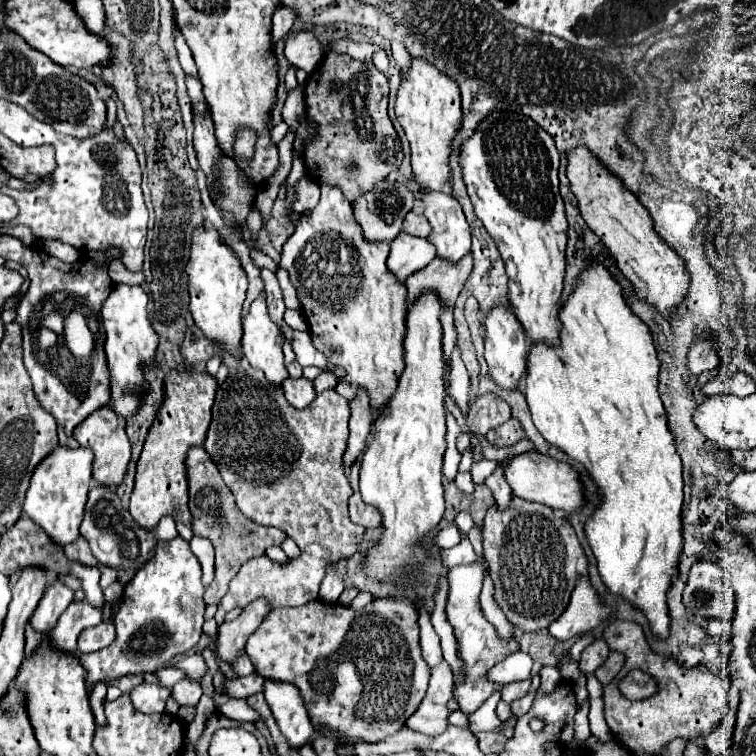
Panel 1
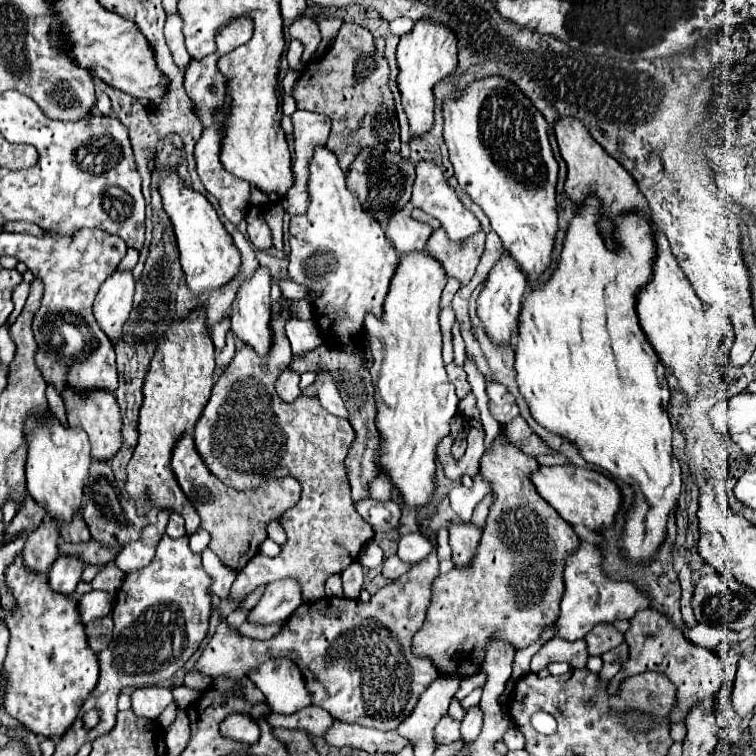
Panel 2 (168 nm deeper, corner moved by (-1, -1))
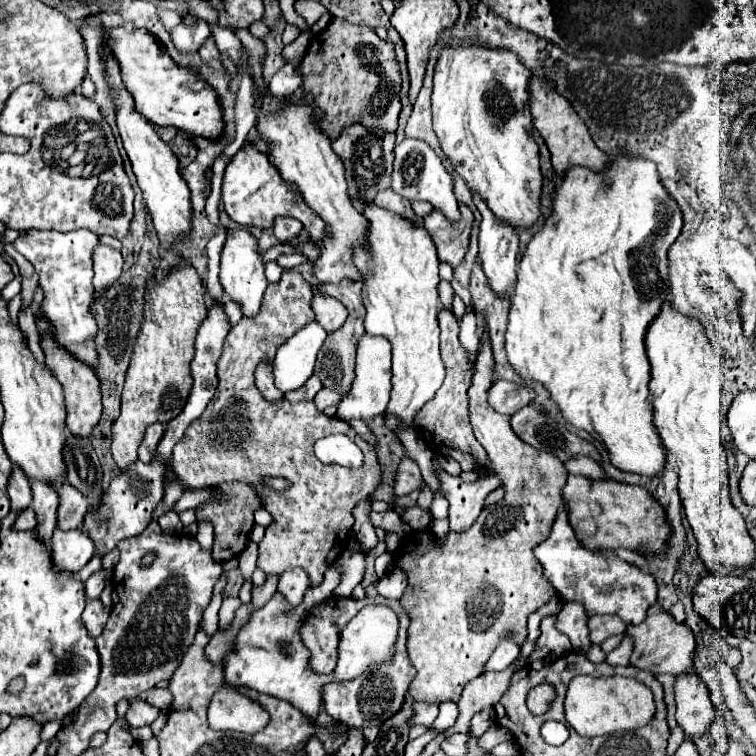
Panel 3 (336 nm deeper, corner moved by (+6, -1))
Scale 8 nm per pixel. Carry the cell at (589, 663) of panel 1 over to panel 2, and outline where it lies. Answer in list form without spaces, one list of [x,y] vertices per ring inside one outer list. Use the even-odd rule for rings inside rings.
[[[600,623],[584,639],[588,643],[590,655],[602,655],[602,653],[618,647],[624,641],[624,635],[620,631],[616,631],[616,627],[612,623]]]

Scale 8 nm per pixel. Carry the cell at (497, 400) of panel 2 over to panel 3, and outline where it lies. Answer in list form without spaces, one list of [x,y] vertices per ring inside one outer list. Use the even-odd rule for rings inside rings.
[[[497,379],[489,387],[489,405],[503,415],[513,415],[525,405],[529,405],[533,399],[533,393],[521,385]]]

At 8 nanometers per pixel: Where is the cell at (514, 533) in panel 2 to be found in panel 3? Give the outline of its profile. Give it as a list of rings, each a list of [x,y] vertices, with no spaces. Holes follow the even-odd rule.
[[[483,339],[483,347],[475,361],[473,383],[469,387],[469,409],[471,425],[475,439],[483,445],[495,475],[501,479],[501,485],[507,487],[507,497],[489,505],[481,511],[479,519],[465,533],[449,533],[445,539],[437,539],[433,533],[413,531],[403,539],[403,557],[399,565],[409,577],[409,587],[405,589],[401,601],[411,615],[411,625],[407,631],[407,651],[411,665],[417,669],[417,677],[409,685],[409,695],[421,701],[459,701],[463,687],[483,673],[483,665],[495,651],[501,639],[509,637],[517,645],[523,645],[527,639],[527,617],[537,611],[541,605],[549,603],[555,597],[555,589],[541,579],[541,565],[533,555],[533,549],[549,537],[551,525],[557,517],[561,505],[561,489],[565,485],[567,469],[559,457],[551,453],[541,453],[529,449],[519,437],[515,437],[509,417],[499,415],[487,405],[487,389],[493,381],[493,357]]]

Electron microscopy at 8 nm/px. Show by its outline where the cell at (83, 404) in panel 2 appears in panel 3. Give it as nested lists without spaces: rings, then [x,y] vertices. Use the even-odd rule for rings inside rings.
[[[45,319],[37,321],[39,329],[43,331],[41,337],[41,347],[43,353],[47,357],[45,365],[47,369],[53,373],[53,377],[61,383],[63,393],[65,393],[65,403],[69,407],[69,417],[67,417],[67,429],[75,435],[75,437],[91,437],[91,431],[97,427],[99,419],[101,419],[101,411],[103,411],[103,403],[101,403],[101,385],[99,379],[95,375],[93,369],[89,369],[85,363],[73,359],[65,349],[57,347],[55,339],[49,335],[49,323]]]

